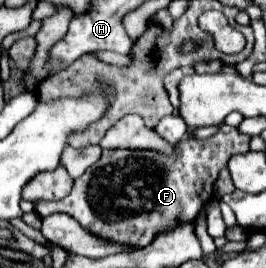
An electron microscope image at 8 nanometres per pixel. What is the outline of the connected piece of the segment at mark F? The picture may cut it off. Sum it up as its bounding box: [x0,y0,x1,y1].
[34,124,250,246]

